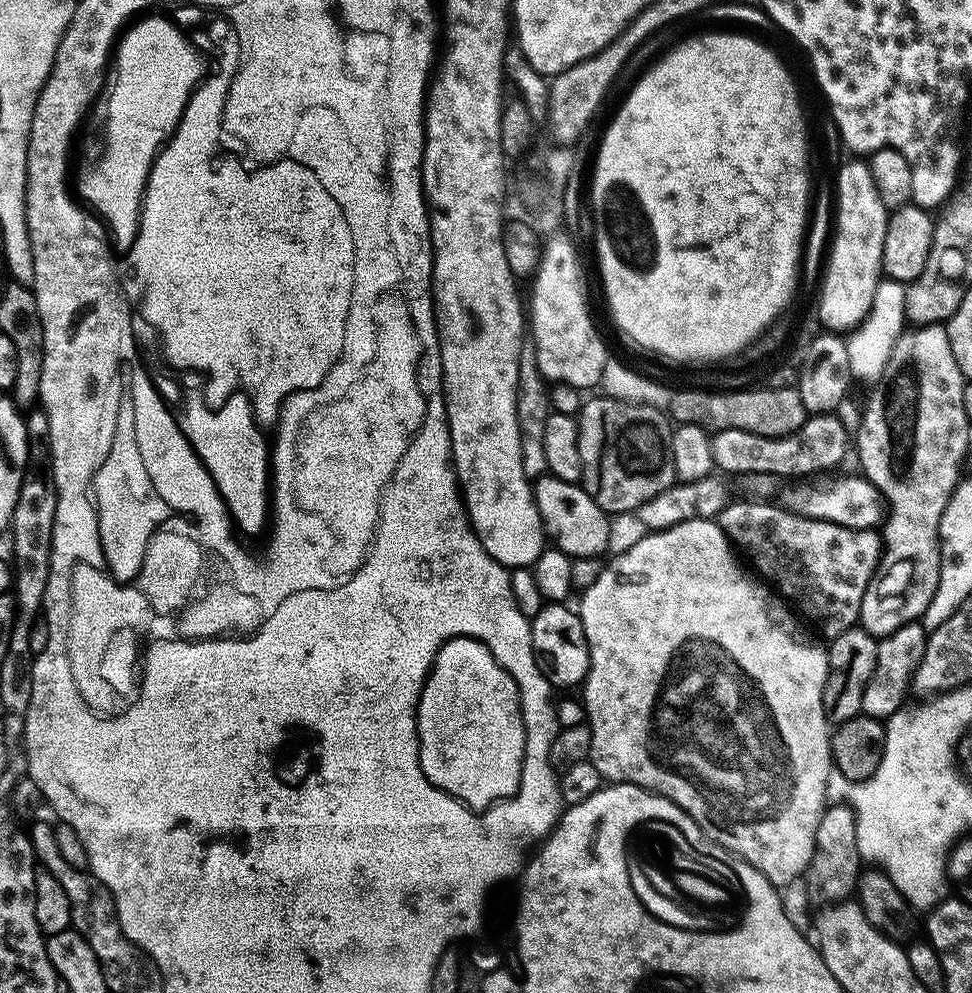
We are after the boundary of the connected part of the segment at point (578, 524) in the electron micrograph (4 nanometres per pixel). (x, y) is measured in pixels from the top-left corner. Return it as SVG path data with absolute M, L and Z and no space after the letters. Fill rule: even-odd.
M545 474L535 481L534 495L547 539L555 547L573 558L605 555L604 551L612 540L612 528L608 525L610 516L601 510L595 496L579 483L571 484L551 474Z

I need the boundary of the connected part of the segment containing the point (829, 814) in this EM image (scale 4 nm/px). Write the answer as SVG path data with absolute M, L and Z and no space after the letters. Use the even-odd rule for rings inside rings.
M829 803L818 822L818 834L812 860L808 863L806 879L811 891L821 896L824 902L844 902L857 891L862 873L862 857L858 850L858 826L856 811L851 804Z

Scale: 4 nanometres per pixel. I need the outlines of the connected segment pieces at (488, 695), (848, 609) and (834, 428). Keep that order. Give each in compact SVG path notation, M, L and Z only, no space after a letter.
M456 632L456 636L444 636L440 644L436 644L436 652L432 652L432 660L428 660L428 668L424 668L427 676L420 676L420 692L416 692L416 704L412 704L412 732L416 732L416 768L420 768L420 776L428 780L428 788L436 788L439 796L449 796L452 804L460 804L463 812L491 808L502 800L510 800L520 790L520 779L526 759L528 734L526 722L522 718L520 705L520 686L511 672L504 669L504 665L490 654L487 643L476 640L469 632Z
M736 499L723 508L718 523L728 535L729 541L741 553L744 551L748 555L747 563L752 563L751 567L765 581L771 582L775 591L801 617L804 615L825 638L842 634L842 630L850 630L859 621L862 594L866 594L866 586L870 586L870 578L875 574L876 564L880 560L882 536L879 531L871 528L847 528L825 520L811 520L788 511L776 502L759 504L756 500Z
M809 415L807 422L794 434L763 436L746 430L731 428L712 436L714 462L721 473L734 476L788 476L784 478L812 478L824 474L827 468L840 464L850 452L850 432L844 429L839 415Z

